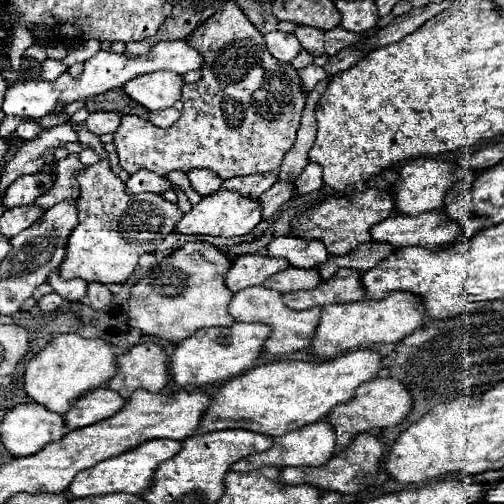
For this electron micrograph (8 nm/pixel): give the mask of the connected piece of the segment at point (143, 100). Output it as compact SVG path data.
M157 70L129 80L123 90L137 104L147 110L163 110L173 106L181 98L183 80L179 74L169 70Z

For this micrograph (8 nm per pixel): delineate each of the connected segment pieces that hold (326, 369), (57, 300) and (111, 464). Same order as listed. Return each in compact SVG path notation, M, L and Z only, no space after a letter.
M369 348L349 350L333 360L275 360L247 370L245 374L225 382L207 408L199 434L227 428L243 428L267 436L283 436L305 424L327 418L337 404L349 402L357 386L377 378L383 372L383 356Z
M51 292L51 294L45 294L37 304L39 304L39 308L41 308L43 312L51 312L51 310L59 308L59 306L61 306L61 302L63 302L63 298L61 298L59 294Z
M149 440L143 442L141 446L123 452L115 458L107 458L99 464L95 464L89 470L81 470L79 476L71 482L69 492L75 498L87 498L87 496L97 496L97 494L111 494L111 492L127 492L127 494L143 494L151 484L155 470L161 462L173 458L181 450L181 442L177 440Z

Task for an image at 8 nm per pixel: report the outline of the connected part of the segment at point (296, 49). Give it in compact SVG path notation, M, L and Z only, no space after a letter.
M269 32L265 34L265 44L269 52L273 52L273 56L281 62L291 62L301 52L301 44L297 38L293 38L291 32Z

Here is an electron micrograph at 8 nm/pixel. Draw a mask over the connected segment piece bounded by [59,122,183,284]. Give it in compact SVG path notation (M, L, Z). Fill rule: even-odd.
M83 122L75 126L79 142L97 152L101 160L77 172L75 176L81 190L77 198L79 224L73 228L67 240L65 258L59 266L59 274L65 280L81 278L85 282L101 284L125 282L131 276L139 256L155 252L163 238L173 232L173 226L181 220L183 212L179 210L177 204L167 202L161 194L129 196L125 190L125 183L115 176L115 172L109 166L107 150L103 148L101 138L89 132L89 128L85 128Z

